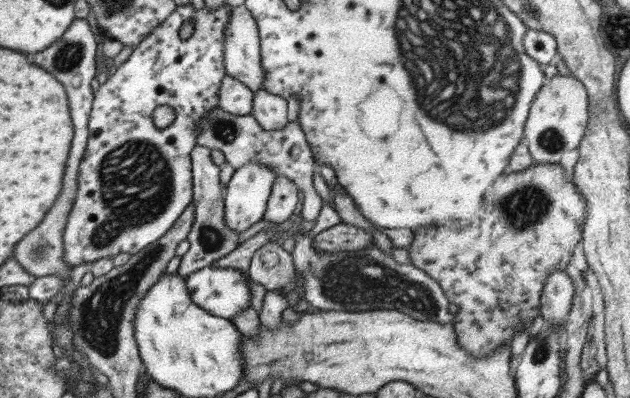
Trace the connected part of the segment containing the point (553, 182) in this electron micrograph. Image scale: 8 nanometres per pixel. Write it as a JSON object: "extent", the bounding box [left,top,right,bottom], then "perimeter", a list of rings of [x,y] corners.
{"extent":[408,163,585,357],"perimeter":[[[531,163],[517,173],[503,173],[485,191],[479,211],[467,221],[459,219],[443,231],[433,231],[433,225],[421,226],[412,231],[408,258],[417,269],[424,271],[439,284],[449,303],[457,305],[452,320],[456,343],[470,357],[489,355],[502,343],[509,343],[520,325],[529,327],[540,311],[541,290],[545,278],[554,269],[564,269],[572,257],[574,247],[580,242],[585,219],[585,201],[575,185],[563,179],[559,164]]]}

